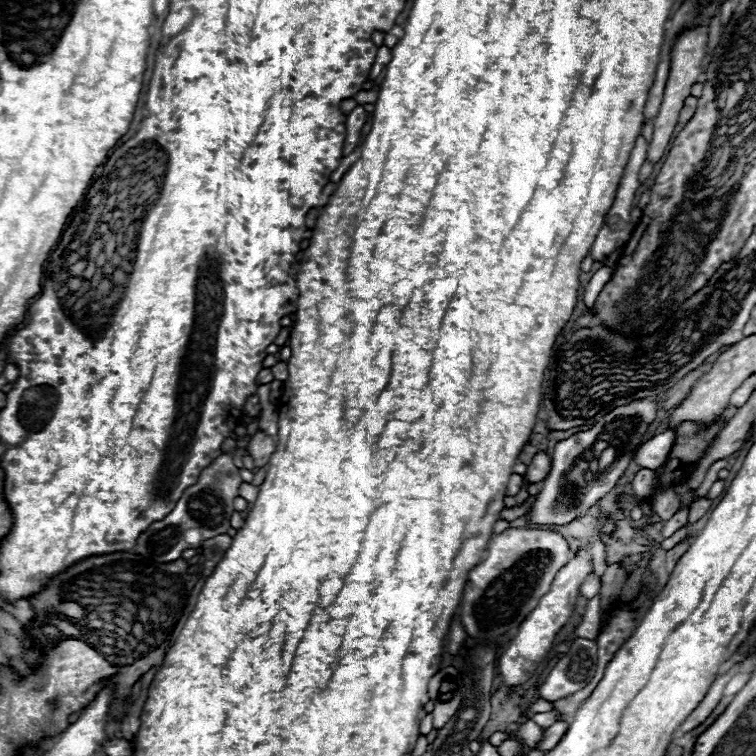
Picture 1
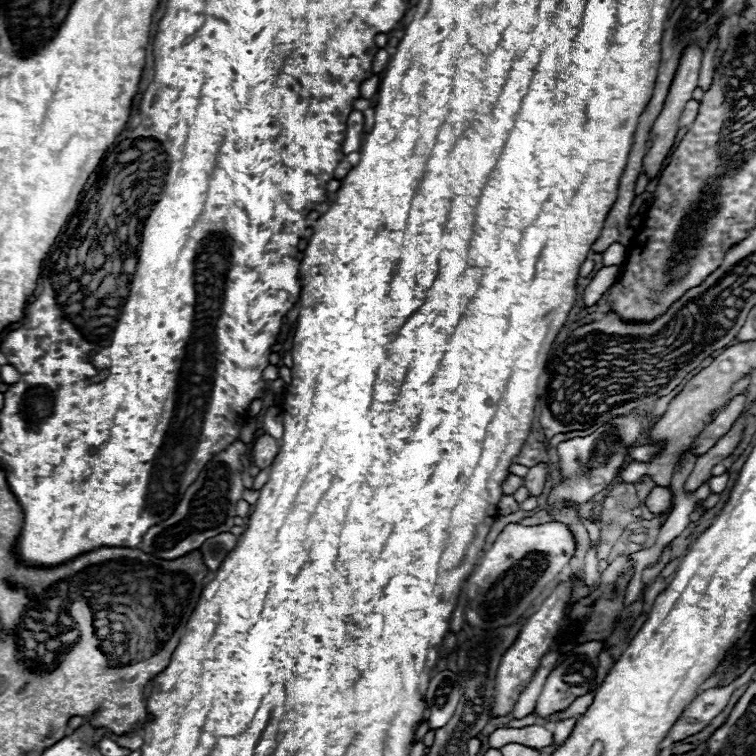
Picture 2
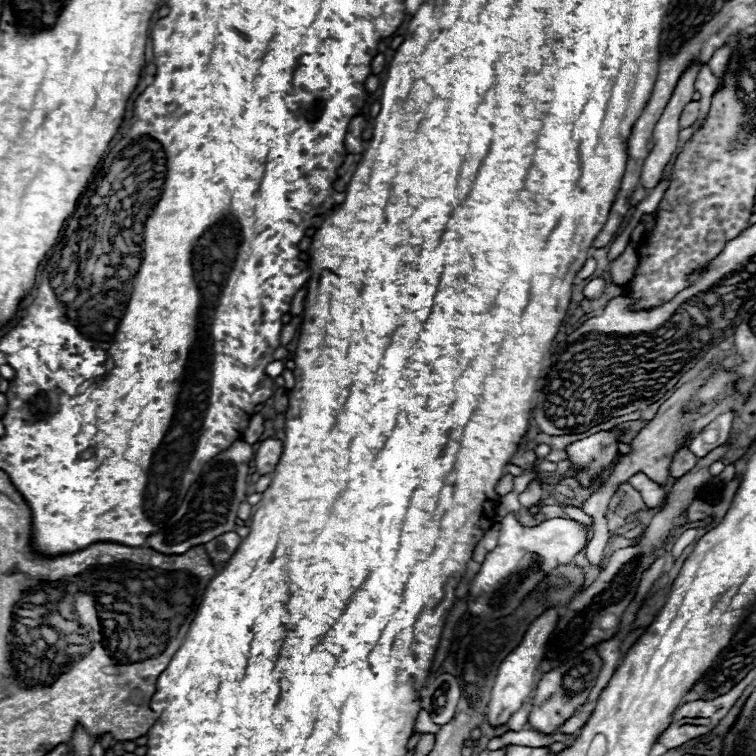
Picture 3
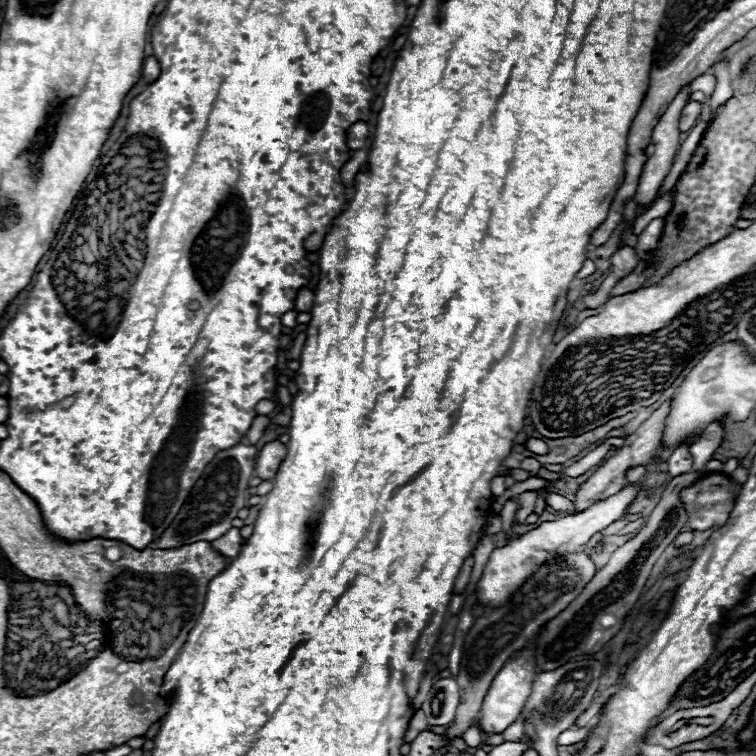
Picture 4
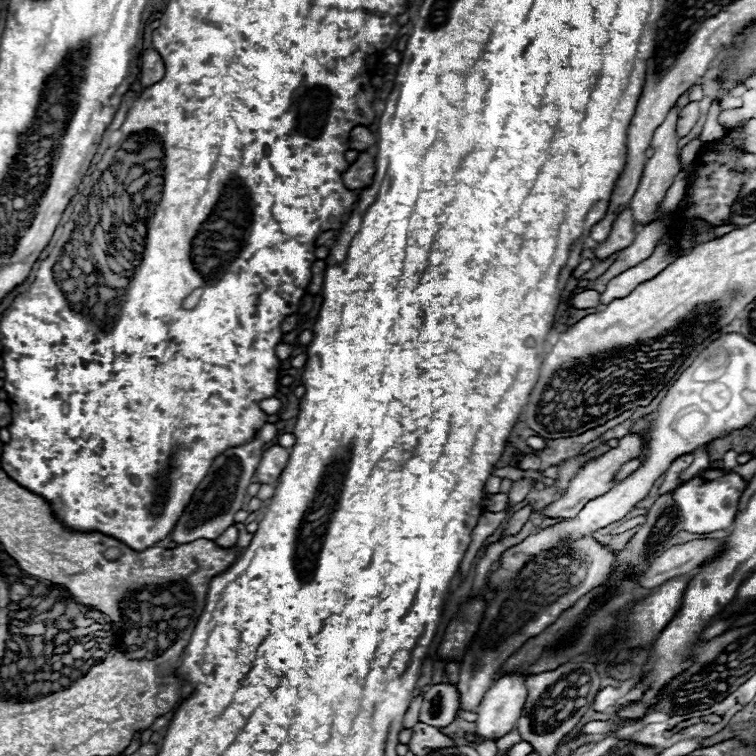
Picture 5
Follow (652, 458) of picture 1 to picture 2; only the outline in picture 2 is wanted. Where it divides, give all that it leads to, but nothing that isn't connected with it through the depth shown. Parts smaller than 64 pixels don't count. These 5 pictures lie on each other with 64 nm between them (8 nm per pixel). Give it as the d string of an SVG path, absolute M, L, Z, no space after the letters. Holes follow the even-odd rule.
M658 444L636 446L628 448L628 455L635 460L641 462L649 462L653 455L657 454L661 450L661 446Z

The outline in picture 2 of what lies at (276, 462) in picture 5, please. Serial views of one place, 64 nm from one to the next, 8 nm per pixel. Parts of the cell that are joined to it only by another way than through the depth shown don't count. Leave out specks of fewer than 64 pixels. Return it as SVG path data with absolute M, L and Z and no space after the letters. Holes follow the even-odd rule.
M268 434L260 436L260 438L254 442L254 448L252 448L254 464L256 464L260 470L270 468L272 462L274 462L274 458L276 458L276 454L278 454L278 450L280 450L278 440L274 440L274 438L268 436Z

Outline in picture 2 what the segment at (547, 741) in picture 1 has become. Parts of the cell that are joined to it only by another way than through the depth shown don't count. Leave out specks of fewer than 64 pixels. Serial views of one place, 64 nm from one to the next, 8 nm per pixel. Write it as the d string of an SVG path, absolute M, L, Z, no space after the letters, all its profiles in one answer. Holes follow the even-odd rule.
M572 718L556 722L554 728L552 728L552 732L554 732L554 744L562 744L572 734L572 726L574 726L574 720Z

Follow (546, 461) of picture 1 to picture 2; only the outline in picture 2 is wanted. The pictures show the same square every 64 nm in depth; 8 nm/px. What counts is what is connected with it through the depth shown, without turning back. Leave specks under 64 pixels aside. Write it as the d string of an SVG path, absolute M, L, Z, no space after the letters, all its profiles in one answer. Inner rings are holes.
M538 464L538 466L528 470L528 474L524 476L524 486L528 488L528 496L538 498L544 492L546 474L548 474L548 466L546 464Z

